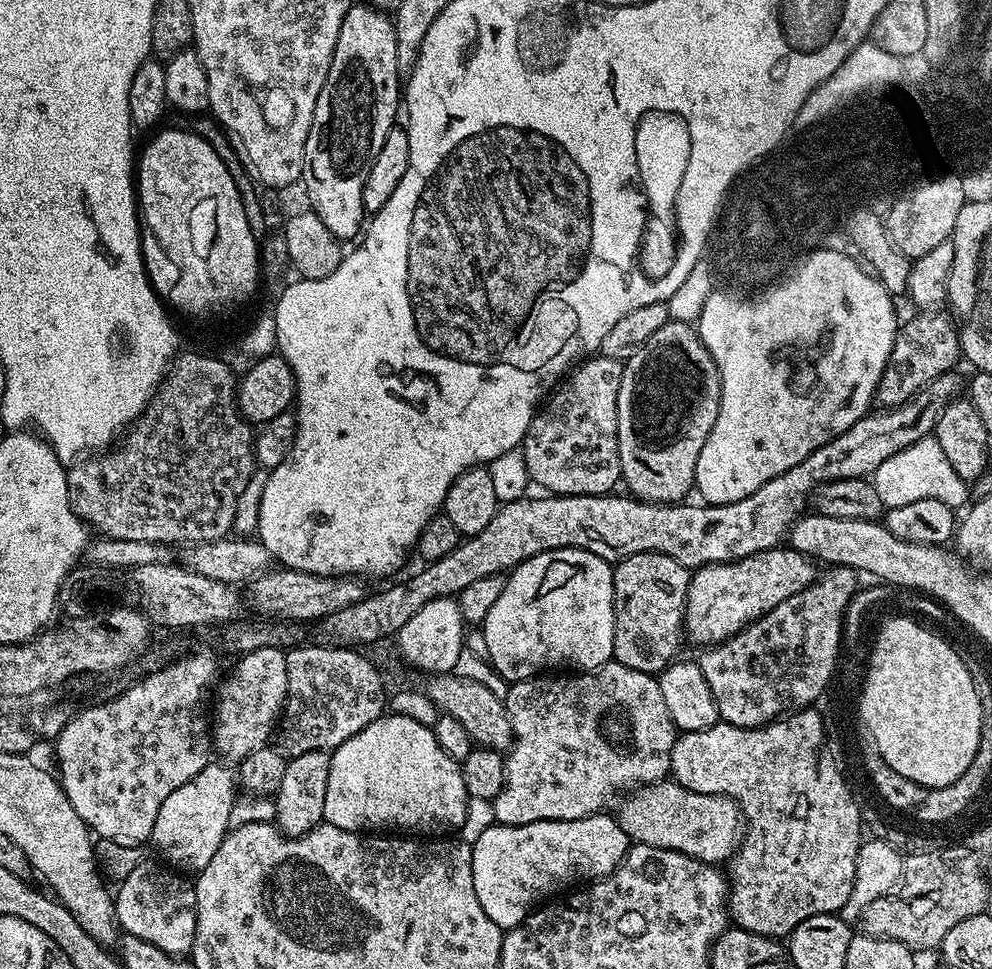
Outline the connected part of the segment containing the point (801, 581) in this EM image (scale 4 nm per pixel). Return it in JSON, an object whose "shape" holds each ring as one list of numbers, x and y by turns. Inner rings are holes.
{"shape":[[777,546,732,564,708,564,705,568,695,569,688,582,688,597,684,607,687,639,689,636,699,646,721,644,735,632,744,631,748,625,774,610,778,602,794,598,794,594,815,582,817,565,795,548,785,548]]}

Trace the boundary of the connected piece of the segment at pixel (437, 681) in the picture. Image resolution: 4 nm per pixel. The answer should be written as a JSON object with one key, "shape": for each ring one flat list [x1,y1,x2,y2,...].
{"shape":[[432,674,422,684,422,690,440,708,441,713,452,715,462,724,473,745,503,753,512,746,512,727,501,693,487,688,480,680,467,680,457,674]]}

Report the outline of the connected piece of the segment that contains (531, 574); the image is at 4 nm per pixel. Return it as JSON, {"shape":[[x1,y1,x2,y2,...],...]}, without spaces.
{"shape":[[559,548,531,556,507,573,502,595,482,625,484,648,496,672,507,682,531,680,549,670,595,670,612,660,614,650,613,565,581,548]]}

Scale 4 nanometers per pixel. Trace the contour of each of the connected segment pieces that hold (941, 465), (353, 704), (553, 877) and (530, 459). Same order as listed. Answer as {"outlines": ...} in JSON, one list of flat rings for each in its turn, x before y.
{"outlines":[[[935,438,919,440,914,446,906,446,906,450,898,450,894,458,886,458,882,466,874,474,874,483,878,490,878,498,885,509,894,506,906,506,906,502,918,502,918,498,938,498,938,502,946,502,946,506,959,509,959,504,968,496,969,485,950,466,942,446,938,446]],[[306,644,293,646,286,652,288,693,284,699,282,727,278,732,278,740,280,736,279,743,289,757,306,754,310,750,327,752,336,748,342,742,346,742,346,738,358,734,358,730,370,726,370,722,374,722,386,712,384,680,370,661,344,660,345,649,340,646,323,648,320,644]],[[597,814,573,820,543,820,522,826,495,823,472,845,474,894,478,894,478,902,482,902,482,910,490,914,490,918,501,930,516,928,537,905,555,897,556,888,562,887,563,884,576,886,581,882,595,882,601,880,603,876,610,875,614,869,620,867,629,847,628,835,612,814]],[[596,354,585,359,547,397,546,403,530,422,522,445,528,479,535,487,536,484,540,487,537,489,554,496,606,496,615,489,612,488,615,484,621,483,618,458,618,390,622,386,623,373,624,365,621,361]]]}

